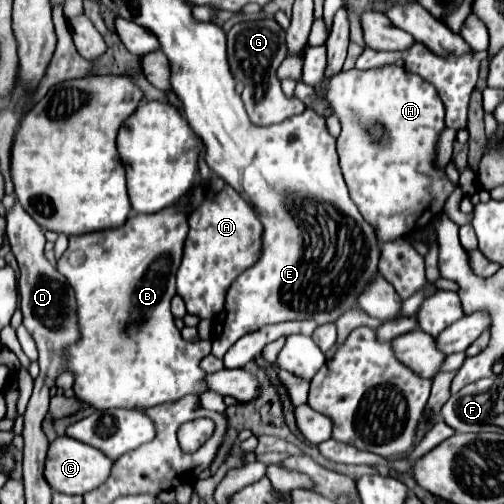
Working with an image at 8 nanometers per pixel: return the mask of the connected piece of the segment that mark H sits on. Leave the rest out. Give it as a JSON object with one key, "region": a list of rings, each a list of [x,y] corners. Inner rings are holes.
{"region":[[[307,46],[303,58],[303,82],[313,88],[323,86],[327,96],[325,100],[329,102],[329,108],[341,122],[337,152],[351,200],[357,204],[361,216],[375,226],[379,240],[389,242],[405,234],[411,234],[419,226],[419,220],[429,210],[429,206],[431,220],[439,216],[443,212],[445,200],[455,190],[455,184],[447,178],[445,170],[437,166],[437,140],[445,130],[445,110],[435,86],[397,64],[371,70],[341,70],[327,80],[325,46]]]}

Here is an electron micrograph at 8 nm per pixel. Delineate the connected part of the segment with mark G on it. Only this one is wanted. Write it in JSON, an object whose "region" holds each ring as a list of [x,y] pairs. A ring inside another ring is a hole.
{"region":[[[275,18],[237,22],[227,32],[229,68],[245,84],[241,98],[243,98],[249,118],[259,126],[281,122],[281,120],[285,120],[293,114],[301,114],[305,110],[305,104],[301,100],[287,98],[281,90],[281,82],[277,78],[277,68],[285,56],[287,56],[285,30],[277,24]]]}

